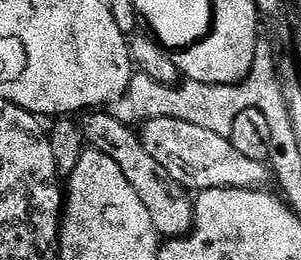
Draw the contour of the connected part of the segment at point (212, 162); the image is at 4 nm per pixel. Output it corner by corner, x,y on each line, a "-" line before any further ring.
153,118
149,122
145,122
144,124
142,124
141,139
143,141
145,150
147,150
149,154
151,154
156,160
156,162
159,163
159,167
162,171
163,176
169,178
172,185
178,186
177,184
180,184
180,186
183,187
180,189
183,190
189,190
185,188
195,188
194,191
196,193
204,192
205,190
209,190
210,188
258,188
260,190
263,190
266,189
273,180
272,171
266,163
263,163
261,161
253,161
252,158
247,158
245,155
241,154
241,151
237,150
230,139
222,137
221,134
215,134
210,130
205,130
204,127
193,126
193,124
190,122
178,121
177,118

